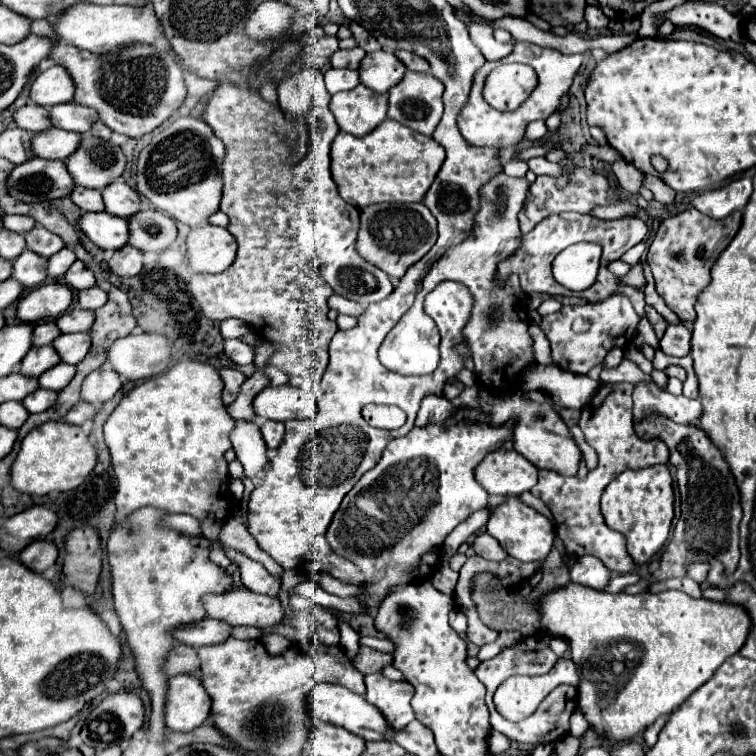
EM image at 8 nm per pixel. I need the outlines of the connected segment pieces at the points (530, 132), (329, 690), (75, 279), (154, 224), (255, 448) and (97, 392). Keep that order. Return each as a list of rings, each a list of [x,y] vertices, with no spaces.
[[[537,120],[531,122],[525,131],[526,139],[530,141],[536,141],[544,137],[547,133],[547,127],[544,120]]]
[[[316,684],[314,690],[310,692],[308,698],[308,710],[314,718],[320,718],[324,722],[336,724],[346,728],[348,732],[364,738],[364,740],[384,740],[390,734],[390,726],[384,720],[384,716],[380,716],[378,708],[374,708],[372,704],[368,704],[360,694],[344,688],[344,686],[336,686],[336,684]]]
[[[76,260],[64,276],[66,276],[68,286],[72,286],[76,290],[86,290],[86,288],[94,286],[94,272],[80,260]]]
[[[142,210],[128,220],[130,240],[142,252],[162,252],[176,240],[176,224],[158,210]]]
[[[236,422],[232,432],[232,448],[236,452],[236,460],[244,466],[244,476],[254,480],[258,472],[262,472],[268,464],[266,444],[260,436],[260,430],[254,422]]]
[[[98,368],[92,374],[88,374],[88,378],[82,384],[82,400],[84,402],[106,402],[110,400],[118,390],[120,390],[122,382],[118,378],[116,372],[112,372],[112,368]]]

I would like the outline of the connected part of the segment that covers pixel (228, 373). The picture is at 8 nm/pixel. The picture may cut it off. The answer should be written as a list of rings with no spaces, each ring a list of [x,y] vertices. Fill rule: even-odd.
[[[222,368],[222,370],[220,370],[220,376],[222,376],[222,380],[224,380],[222,400],[224,400],[226,406],[230,406],[230,404],[236,400],[238,392],[240,392],[240,386],[244,384],[246,376],[244,376],[242,372],[238,372],[238,370],[232,370],[232,368]]]

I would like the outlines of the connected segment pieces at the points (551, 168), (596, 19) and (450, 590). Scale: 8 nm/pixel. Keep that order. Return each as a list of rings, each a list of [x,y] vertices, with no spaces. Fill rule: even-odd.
[[[532,158],[532,160],[528,160],[528,168],[530,168],[536,176],[552,176],[552,178],[564,176],[564,166],[562,166],[562,164],[548,162],[546,158]]]
[[[590,4],[584,10],[584,20],[590,30],[602,30],[608,24],[608,18],[602,14],[602,10],[598,10],[596,6],[590,6]]]
[[[446,562],[444,564],[440,564],[440,568],[434,572],[434,576],[432,576],[432,586],[436,588],[436,590],[440,590],[442,594],[446,594],[446,596],[450,596],[450,594],[454,594],[454,588],[456,588],[456,582],[458,582],[458,572],[454,572]]]

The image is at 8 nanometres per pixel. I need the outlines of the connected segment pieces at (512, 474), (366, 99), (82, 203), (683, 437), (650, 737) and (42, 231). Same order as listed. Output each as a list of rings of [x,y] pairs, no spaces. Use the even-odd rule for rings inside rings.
[[[500,448],[476,466],[476,480],[488,494],[518,496],[538,482],[538,468],[524,460],[516,450]]]
[[[362,84],[346,92],[336,92],[330,102],[340,130],[352,136],[366,136],[372,132],[386,118],[386,108],[388,94],[372,92]]]
[[[76,186],[70,194],[72,202],[82,210],[82,212],[100,212],[104,210],[104,200],[100,190],[92,190],[92,188],[82,188]]]
[[[656,414],[634,423],[634,429],[643,437],[659,438],[668,446],[670,464],[678,468],[678,490],[682,498],[682,516],[674,528],[672,540],[664,546],[660,568],[652,574],[652,578],[658,582],[668,578],[684,578],[688,576],[688,564],[708,562],[712,558],[720,560],[726,572],[734,572],[740,558],[738,526],[742,520],[742,506],[736,478],[732,476],[722,452],[708,436],[704,436],[702,430],[674,424],[672,420],[660,418]]]
[[[664,718],[656,720],[656,724],[652,724],[652,726],[648,726],[648,728],[644,730],[644,742],[646,742],[646,746],[654,746],[654,744],[656,744],[658,732],[662,730],[662,726],[664,726]]]
[[[40,226],[32,228],[24,236],[26,236],[26,246],[32,252],[38,252],[40,256],[46,256],[46,258],[50,258],[52,254],[56,254],[56,252],[60,252],[64,248],[64,240],[60,236],[52,234],[46,228],[40,228]]]

